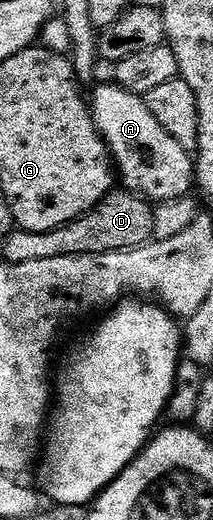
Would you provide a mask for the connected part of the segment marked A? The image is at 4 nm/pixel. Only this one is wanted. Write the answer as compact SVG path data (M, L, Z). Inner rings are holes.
M110 84L101 86L91 94L93 123L105 141L105 147L113 158L113 165L119 175L119 182L128 193L140 194L154 204L173 202L195 186L195 162L190 151L185 150L155 120L151 108L147 108L144 97L122 86Z

